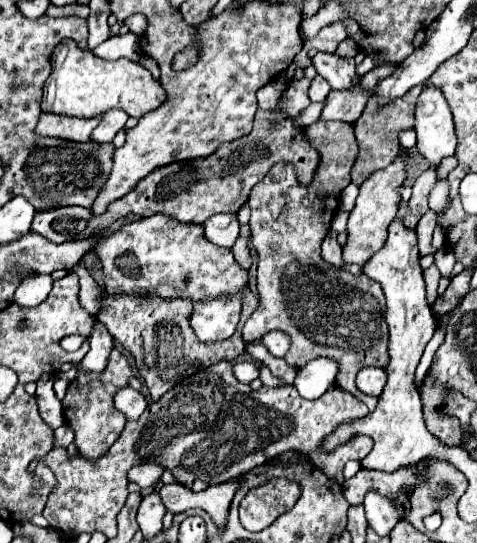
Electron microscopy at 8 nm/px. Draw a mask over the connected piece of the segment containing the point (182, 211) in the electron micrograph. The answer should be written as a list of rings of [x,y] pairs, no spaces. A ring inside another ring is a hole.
[[[308,79],[292,81],[282,101],[282,107],[278,111],[258,109],[252,133],[236,141],[224,143],[210,157],[172,163],[152,171],[128,195],[108,205],[106,213],[92,217],[92,221],[88,221],[88,229],[84,229],[84,233],[80,233],[80,237],[74,239],[90,239],[92,235],[102,235],[114,221],[130,213],[140,217],[164,213],[184,223],[204,223],[208,217],[216,213],[238,213],[238,209],[246,203],[252,187],[258,181],[262,181],[268,169],[278,161],[290,161],[296,167],[298,181],[302,185],[308,185],[318,167],[318,153],[310,147],[310,143],[304,141],[304,129],[296,125],[298,113],[304,107],[308,107],[308,103],[310,103]]]

